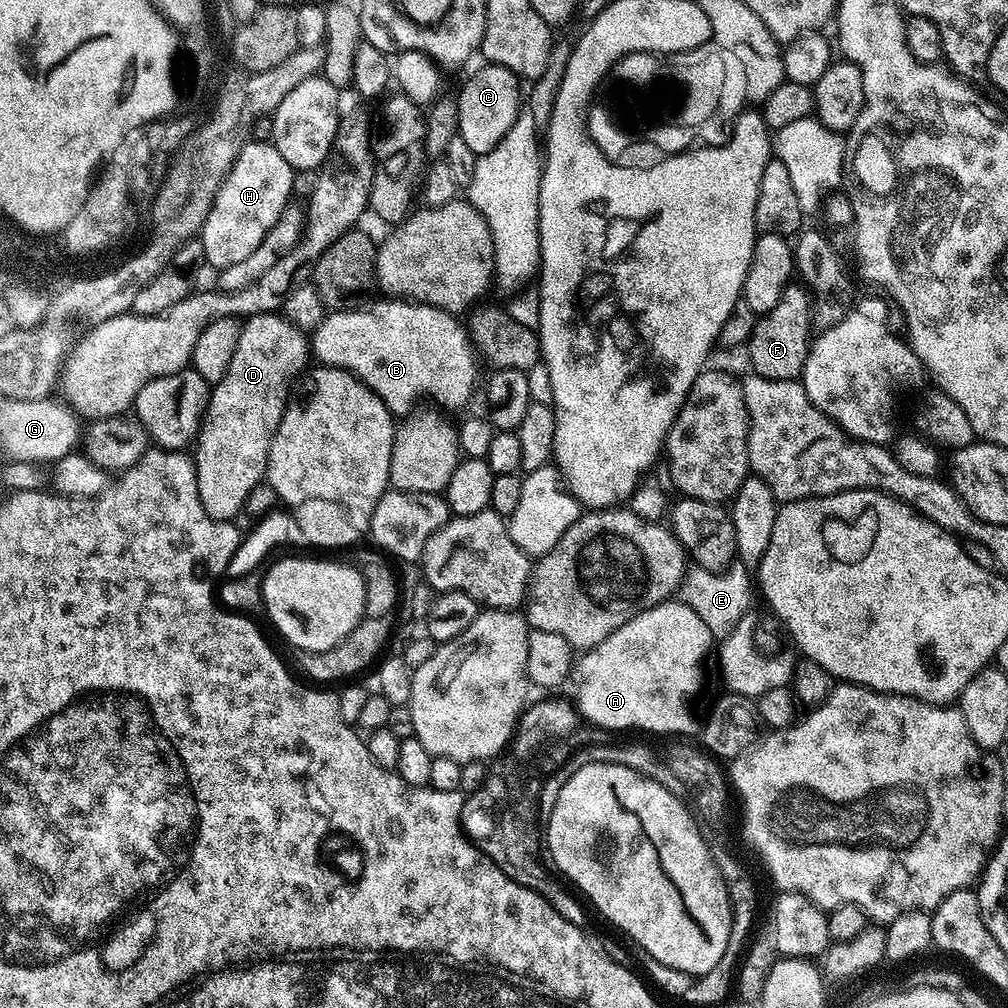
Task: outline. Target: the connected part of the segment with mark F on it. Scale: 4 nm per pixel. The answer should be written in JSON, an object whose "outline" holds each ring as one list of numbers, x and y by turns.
{"outline":[[789,283,788,287,782,290,782,298,778,298,778,306,763,313,750,334,746,353,748,352,748,360,752,363,751,371,757,376,771,380,796,380,804,371,813,332,810,293,807,287,799,283]]}

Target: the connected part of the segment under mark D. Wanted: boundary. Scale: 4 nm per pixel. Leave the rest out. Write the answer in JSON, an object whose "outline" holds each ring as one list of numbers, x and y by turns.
{"outline":[[263,312,247,317,243,321,230,366,224,377,211,389,208,408,204,419,200,421,198,439,195,441,194,463,198,478,198,494,202,498,202,507,210,518,235,521,241,515,246,502,246,494,265,479,268,471,268,451,284,409,290,403,288,379,296,376,310,361,310,340,301,328,295,328,282,314]]}

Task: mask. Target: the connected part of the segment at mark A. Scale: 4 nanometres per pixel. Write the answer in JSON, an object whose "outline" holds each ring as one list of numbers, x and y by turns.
{"outline":[[669,598,667,600,664,600,658,606,648,608,645,610,645,612,639,612,639,614,634,618,630,618,630,622,626,622,618,630,614,630,614,634,610,634,610,638,606,638,604,641,602,641,602,643,600,643,597,648,589,648,583,653,583,655,581,655,584,656,581,658,581,660,579,657,578,672,580,668,580,685,578,685,576,688,576,696,574,695,574,703,576,707,579,708,581,716,583,716,589,724,596,724,599,728,606,728,609,730,615,730,615,728,645,728,645,730,648,732,692,732,696,728,697,731,698,720,696,724,696,716,694,713,692,713,692,699,694,699,695,696,698,695,700,692,700,683,702,683,704,680,704,659,707,658,708,651,711,650,712,644,714,648,714,637,712,635,711,630,707,628,705,622,702,622,702,618,700,618,699,615,694,612,690,605,684,604,683,601,681,601,679,598]]}

